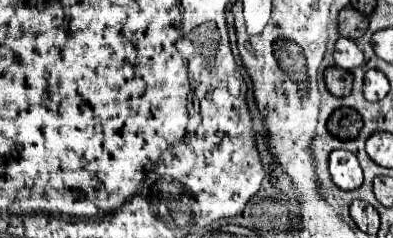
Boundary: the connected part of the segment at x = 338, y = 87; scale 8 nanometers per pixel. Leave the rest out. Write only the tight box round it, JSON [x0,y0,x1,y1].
[326,67,352,97]

